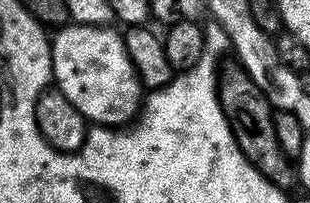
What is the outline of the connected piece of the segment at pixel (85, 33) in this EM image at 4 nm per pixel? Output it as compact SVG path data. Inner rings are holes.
M71 21L53 32L52 46L49 48L48 55L52 60L53 82L54 79L58 82L55 83L57 90L62 91L64 97L84 118L94 125L122 129L139 114L144 102L144 87L140 82L139 72L136 67L134 71L134 63L126 52L125 41L114 30L113 26L93 27Z

